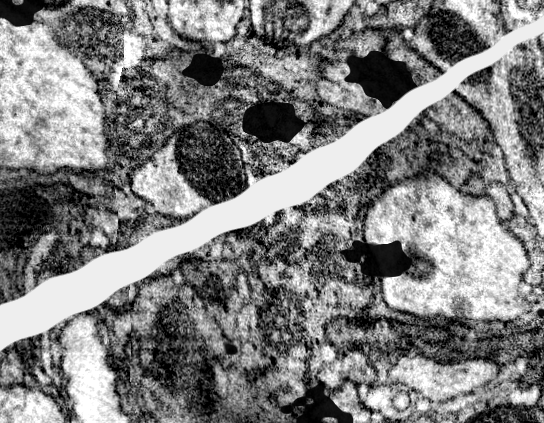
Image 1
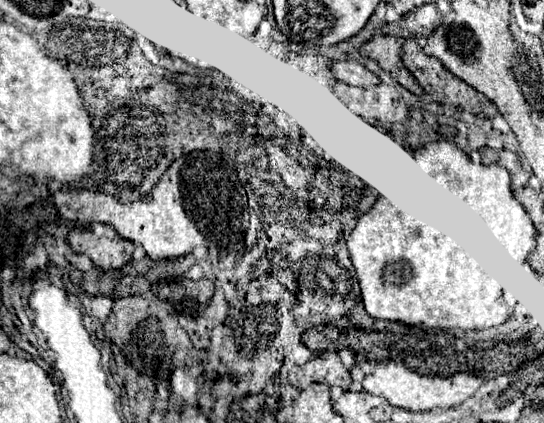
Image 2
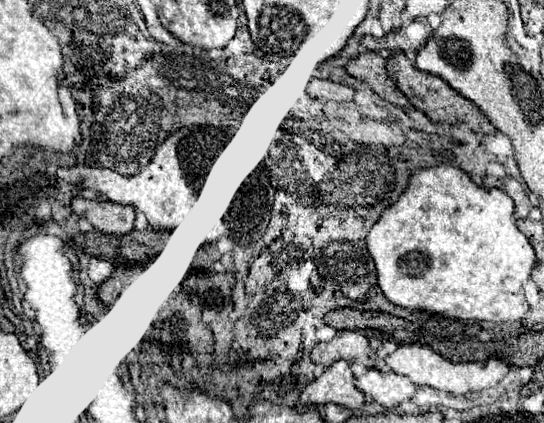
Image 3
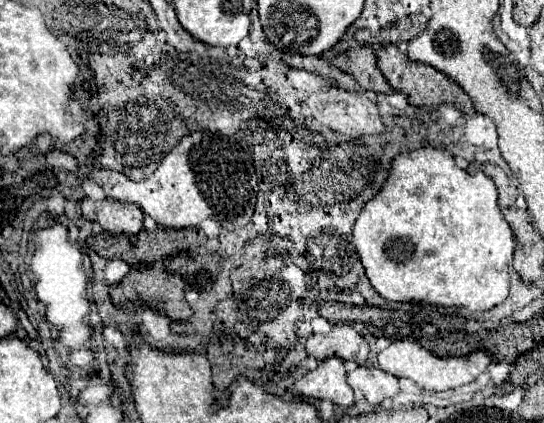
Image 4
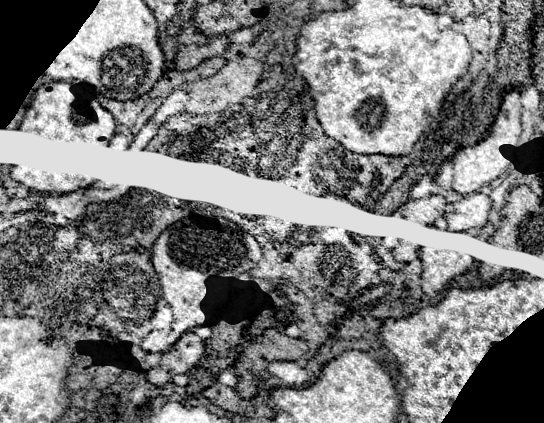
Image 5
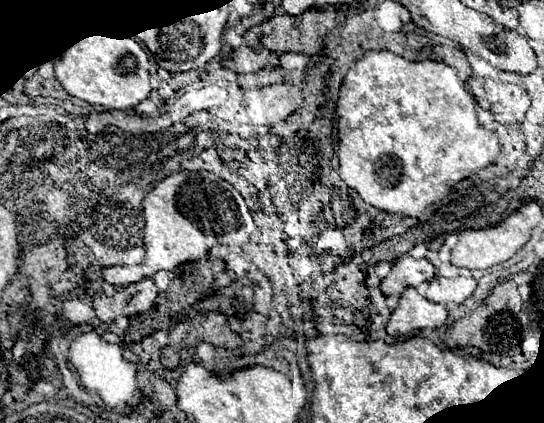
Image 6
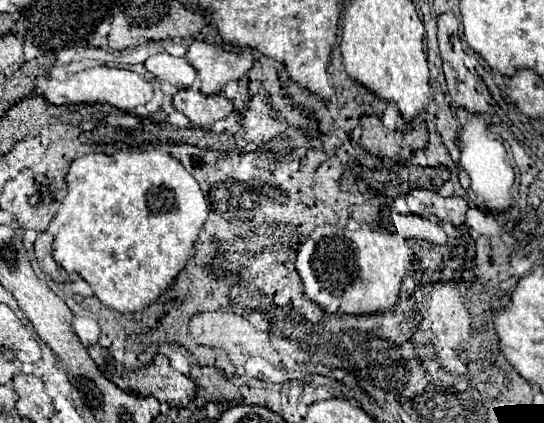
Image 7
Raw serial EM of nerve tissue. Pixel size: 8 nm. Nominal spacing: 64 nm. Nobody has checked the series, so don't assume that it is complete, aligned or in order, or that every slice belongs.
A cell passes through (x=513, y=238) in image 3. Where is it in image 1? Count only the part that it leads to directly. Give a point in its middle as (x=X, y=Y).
(x=444, y=257)

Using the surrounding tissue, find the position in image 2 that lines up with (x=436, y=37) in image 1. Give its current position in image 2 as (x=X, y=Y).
(x=451, y=49)

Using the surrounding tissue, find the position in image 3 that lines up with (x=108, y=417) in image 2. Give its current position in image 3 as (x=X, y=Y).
(x=130, y=422)

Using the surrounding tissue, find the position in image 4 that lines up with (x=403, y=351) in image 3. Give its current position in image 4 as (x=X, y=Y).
(x=392, y=350)

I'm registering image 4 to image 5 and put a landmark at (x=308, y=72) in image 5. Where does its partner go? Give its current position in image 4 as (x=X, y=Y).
(x=393, y=171)

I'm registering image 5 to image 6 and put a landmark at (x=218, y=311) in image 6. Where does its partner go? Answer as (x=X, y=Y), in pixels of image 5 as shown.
(x=262, y=327)

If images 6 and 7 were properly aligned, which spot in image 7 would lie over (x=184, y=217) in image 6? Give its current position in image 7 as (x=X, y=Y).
(x=365, y=259)

